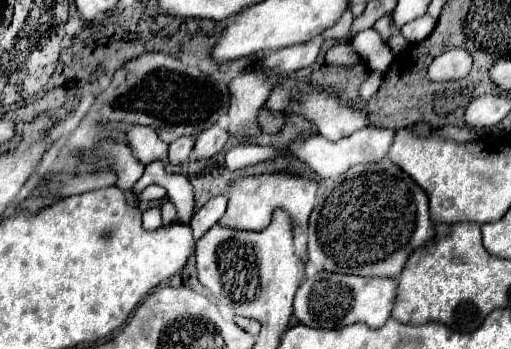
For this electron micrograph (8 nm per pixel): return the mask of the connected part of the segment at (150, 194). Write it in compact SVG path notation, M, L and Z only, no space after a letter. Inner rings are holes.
M150 185L150 187L146 187L146 189L138 195L138 201L156 201L156 199L162 199L162 197L166 197L164 187L160 187L160 185Z

